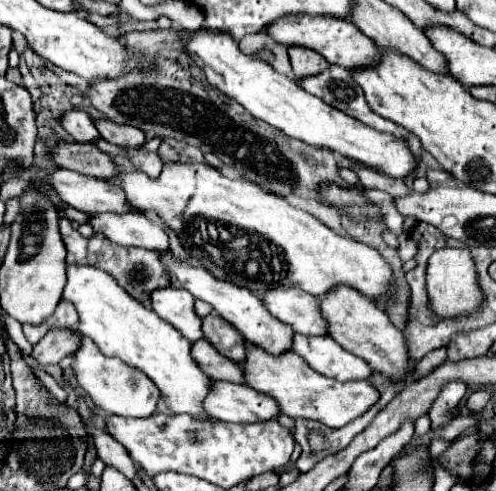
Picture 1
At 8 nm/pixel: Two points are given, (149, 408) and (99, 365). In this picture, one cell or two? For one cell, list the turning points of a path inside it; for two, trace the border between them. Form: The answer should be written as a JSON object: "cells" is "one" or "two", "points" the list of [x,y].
{"cells":"one","points":[[102,391]]}

